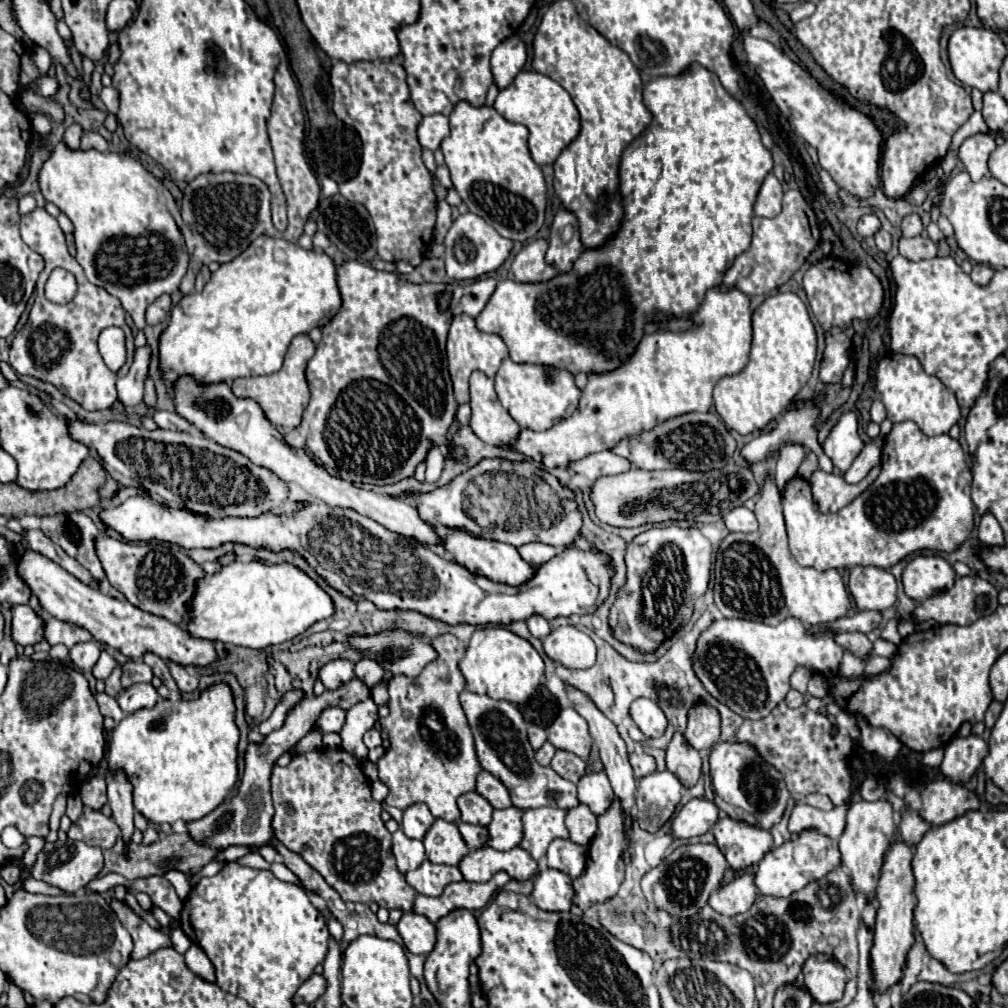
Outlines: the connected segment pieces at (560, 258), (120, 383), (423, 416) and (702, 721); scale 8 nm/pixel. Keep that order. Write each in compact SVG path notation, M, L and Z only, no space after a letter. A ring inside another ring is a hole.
M560 208L552 230L550 230L550 240L548 240L548 252L546 260L550 266L554 266L558 272L570 272L572 264L578 260L582 252L580 244L580 234L578 234L578 222L572 212L566 208Z
M136 348L134 362L130 366L130 372L124 378L116 380L118 388L118 402L124 406L136 406L142 402L142 392L144 392L144 378L148 374L148 364L150 364L150 348Z
M346 260L336 268L336 280L338 280L338 288L340 288L340 296L342 296L342 308L340 312L322 326L322 340L316 346L314 356L308 362L306 368L306 380L308 380L308 388L310 388L310 404L304 410L304 418L302 418L302 426L308 430L306 434L306 442L304 442L304 450L306 454L312 458L314 464L322 466L330 476L342 478L346 482L362 482L362 484L374 484L374 486L384 486L384 484L396 484L404 478L414 476L414 470L420 462L426 460L430 448L434 446L446 446L448 448L448 456L452 460L458 462L466 462L466 450L462 446L454 446L452 440L448 438L448 428L454 422L456 416L456 398L452 392L452 382L450 382L450 374L448 374L448 360L446 360L446 336L448 336L448 328L450 322L456 314L468 314L472 318L476 318L482 308L486 306L486 302L490 300L494 288L496 288L496 280L494 278L482 278L476 280L472 284L460 286L460 284L434 284L434 282L424 282L424 284L414 284L408 280L402 280L396 274L390 272L378 272L374 268L370 268L364 262L358 260ZM374 380L376 384L384 384L388 390L394 392L372 392L374 388Z
M704 702L694 704L688 710L688 726L684 730L686 740L696 748L712 748L720 740L720 714L714 706Z

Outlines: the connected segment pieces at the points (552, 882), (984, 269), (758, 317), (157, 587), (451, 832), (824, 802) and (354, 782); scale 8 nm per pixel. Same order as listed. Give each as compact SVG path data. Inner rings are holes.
M540 868L536 880L534 880L534 890L532 890L532 900L540 910L546 912L564 912L572 908L572 880L552 868Z
M976 264L970 276L972 276L972 280L974 280L976 284L980 284L980 286L986 286L986 284L992 280L992 276L994 276L994 270L992 270L990 266L986 266L986 264Z
M794 292L768 296L752 314L752 330L750 362L740 374L720 378L714 388L716 412L728 428L740 434L762 430L788 408L812 374L818 344L806 304Z
M102 536L96 538L96 554L104 566L108 582L120 590L130 604L174 624L184 624L184 612L188 612L188 600L192 600L192 592L196 592L196 580L206 576L184 550L156 540L150 544L126 544Z
M440 818L426 832L424 846L430 862L448 866L458 866L458 862L470 852L458 832L458 826L454 822L446 822Z
M808 794L806 798L804 798L810 806L814 806L814 808L820 808L820 810L832 810L834 808L834 804L828 800L828 796L824 796L824 794Z
M318 748L318 750L312 750L312 752L306 752L306 754L296 754L292 758L292 762L288 766L274 766L272 768L272 774L270 774L270 784L272 784L272 800L274 800L274 818L272 818L272 830L274 830L274 838L284 844L288 850L300 854L314 870L318 870L324 880L342 896L344 902L362 902L362 904L372 904L376 902L378 906L386 908L386 910L392 910L392 908L398 908L402 912L410 912L412 910L412 904L414 904L414 898L416 898L416 890L412 886L408 886L408 882L404 880L404 874L398 872L396 868L396 860L392 856L392 834L386 830L382 818L380 818L380 812L382 812L382 806L380 802L376 802L370 794L370 780L364 776L362 772L362 766L360 762L350 754L350 752L344 752L342 748L338 750L332 750L332 748Z

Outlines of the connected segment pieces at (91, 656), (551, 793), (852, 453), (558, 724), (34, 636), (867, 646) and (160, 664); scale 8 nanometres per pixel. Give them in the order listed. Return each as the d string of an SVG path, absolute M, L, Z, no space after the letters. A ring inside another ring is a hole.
M96 640L74 644L70 648L70 660L80 670L92 670L92 666L98 662L98 656L100 656L100 646Z
M470 690L460 692L460 704L466 712L472 736L474 736L474 746L476 746L476 756L482 766L482 770L494 774L500 778L500 782L508 788L512 806L520 810L528 808L538 808L538 806L552 806L552 808L562 808L570 810L578 806L578 796L576 796L576 784L570 780L564 780L552 768L540 766L534 758L534 748L528 742L526 736L526 722L512 702L506 700L494 700L490 696L480 696Z
M846 412L822 444L826 456L832 460L834 466L840 468L840 472L846 472L850 468L862 446L864 442L858 436L858 420L854 412Z
M564 708L548 728L548 742L554 744L554 748L574 752L576 756L588 760L592 736L586 720L574 708Z
M18 604L14 606L14 618L12 618L12 640L26 646L26 644L38 644L44 638L44 620L28 606Z
M830 632L830 634L844 650L850 650L856 656L866 656L872 650L872 642L862 632Z
M146 652L146 654L142 656L142 660L144 660L144 664L148 664L148 666L152 668L154 676L158 676L166 686L174 686L174 690L178 692L178 688L176 688L172 676L170 676L170 670L168 670L166 662L164 662L160 656L156 656L156 654L152 654L152 652Z

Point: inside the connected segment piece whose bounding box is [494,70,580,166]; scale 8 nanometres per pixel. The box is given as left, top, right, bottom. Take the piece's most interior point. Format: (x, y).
(534, 100)

